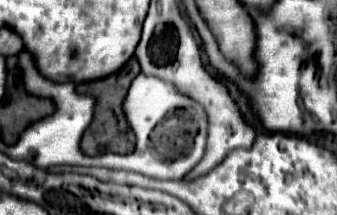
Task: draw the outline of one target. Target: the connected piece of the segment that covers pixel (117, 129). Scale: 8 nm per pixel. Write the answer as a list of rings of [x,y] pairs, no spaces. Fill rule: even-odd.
[[[133,55],[117,73],[109,75],[109,77],[103,77],[103,79],[97,79],[97,81],[89,81],[89,83],[79,83],[77,89],[81,93],[89,93],[97,99],[97,113],[95,113],[95,119],[91,123],[91,127],[85,131],[85,137],[83,137],[83,151],[87,155],[99,155],[99,153],[131,153],[133,147],[135,147],[135,137],[133,137],[133,131],[129,127],[129,121],[123,113],[123,101],[125,101],[125,95],[129,91],[129,85],[131,81],[141,73],[141,67],[137,63],[137,57]]]

